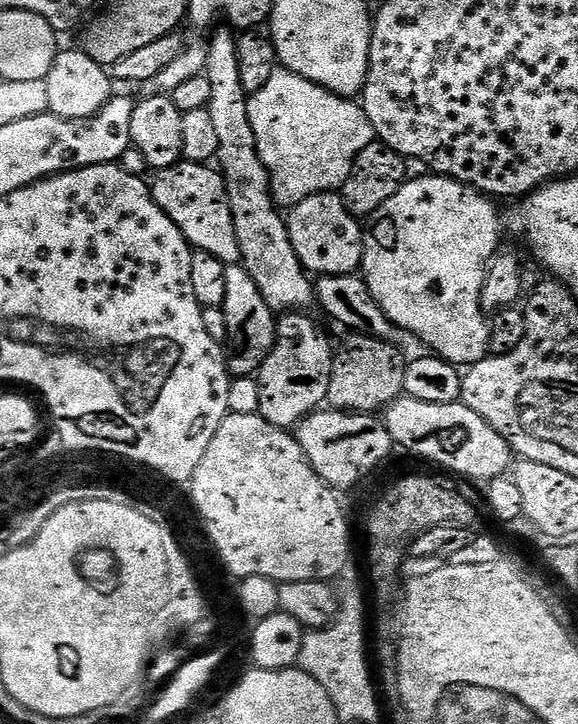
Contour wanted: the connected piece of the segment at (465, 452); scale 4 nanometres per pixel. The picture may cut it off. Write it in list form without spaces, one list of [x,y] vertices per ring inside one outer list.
[[[405,395],[388,405],[386,415],[388,433],[399,447],[401,444],[406,451],[432,464],[441,464],[460,476],[487,482],[505,475],[513,467],[514,453],[506,438],[462,402],[422,402]]]

